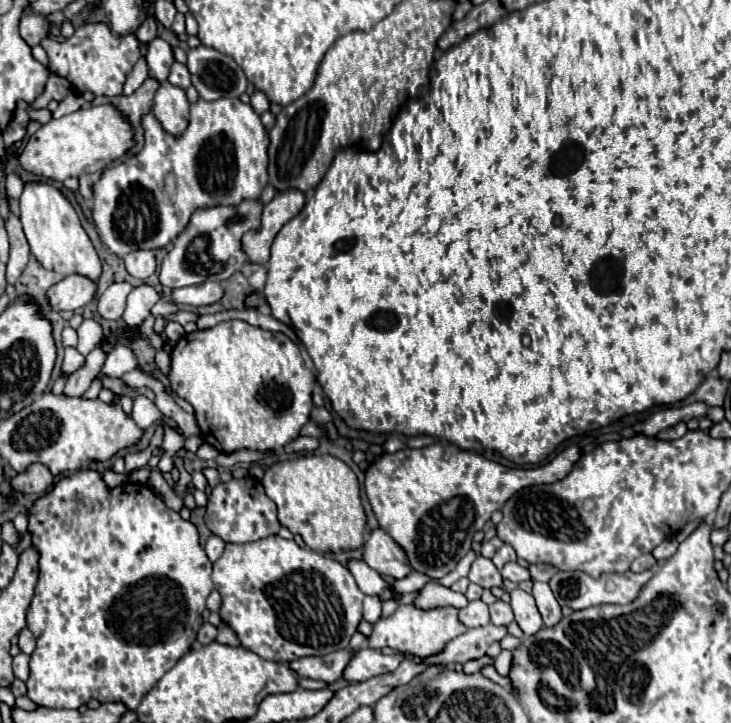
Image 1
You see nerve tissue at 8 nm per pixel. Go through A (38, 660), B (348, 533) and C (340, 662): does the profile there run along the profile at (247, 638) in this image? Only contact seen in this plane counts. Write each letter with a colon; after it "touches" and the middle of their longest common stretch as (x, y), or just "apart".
A: touches (211, 576)
B: touches (314, 550)
C: touches (318, 656)

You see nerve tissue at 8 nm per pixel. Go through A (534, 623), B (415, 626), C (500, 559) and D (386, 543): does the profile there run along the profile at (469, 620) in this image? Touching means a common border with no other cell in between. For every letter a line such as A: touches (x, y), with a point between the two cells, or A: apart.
A: apart
B: touches (460, 620)
C: apart
D: apart

